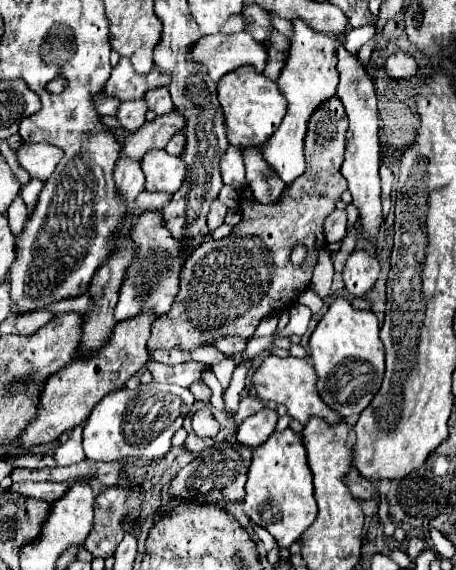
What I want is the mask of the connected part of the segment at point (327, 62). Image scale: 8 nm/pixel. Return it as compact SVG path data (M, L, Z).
M293 20L293 40L291 40L289 56L277 80L279 92L287 100L287 114L281 126L275 130L275 134L263 146L259 146L271 172L279 176L287 186L293 184L293 180L305 172L303 140L307 134L309 118L323 102L335 96L337 82L339 82L339 72L335 68L337 66L337 60L335 60L337 44L339 44L337 40L331 40L329 36L323 36L321 32L311 32L311 28L303 20Z

